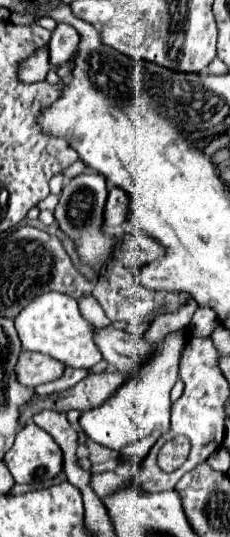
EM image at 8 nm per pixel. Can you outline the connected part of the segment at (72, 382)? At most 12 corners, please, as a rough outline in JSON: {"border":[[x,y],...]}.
{"border":[[66,368],[58,380],[42,384],[36,392],[54,394],[84,380],[90,370]]}

